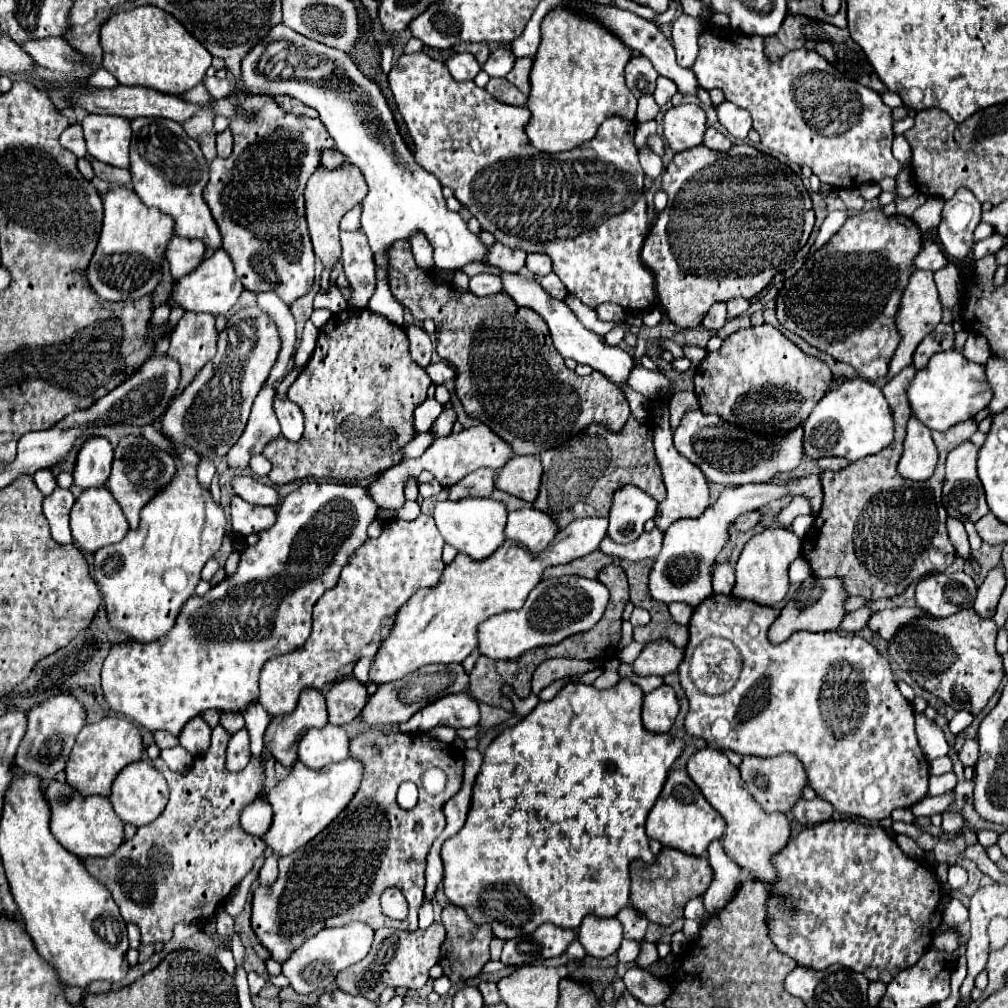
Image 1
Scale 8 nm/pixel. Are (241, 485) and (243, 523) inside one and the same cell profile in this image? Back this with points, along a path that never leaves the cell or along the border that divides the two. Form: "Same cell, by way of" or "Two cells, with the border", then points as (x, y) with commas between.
Two cells, with the border (236, 495), (243, 498), (243, 500), (249, 502), (249, 504), (273, 507)

